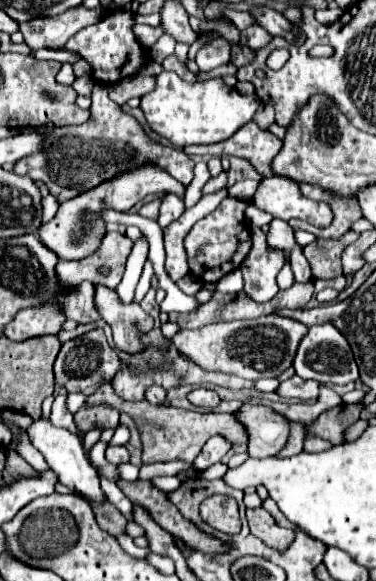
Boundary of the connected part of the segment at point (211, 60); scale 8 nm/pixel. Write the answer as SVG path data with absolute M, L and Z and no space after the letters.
M204 32L202 36L210 36L210 42L202 46L196 54L196 64L200 66L202 72L210 72L226 62L230 62L230 44L226 38L212 36L212 32Z

